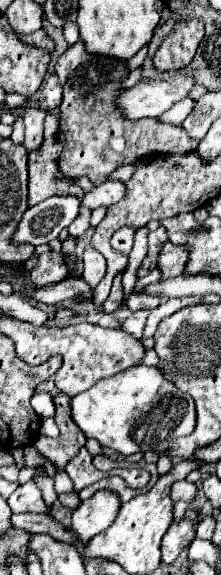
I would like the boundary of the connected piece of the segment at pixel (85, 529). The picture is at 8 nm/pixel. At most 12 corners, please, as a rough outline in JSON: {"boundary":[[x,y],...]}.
{"boundary":[[97,492],[71,516],[69,530],[87,544],[119,512],[117,494]]}

